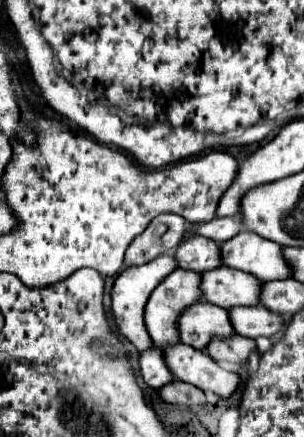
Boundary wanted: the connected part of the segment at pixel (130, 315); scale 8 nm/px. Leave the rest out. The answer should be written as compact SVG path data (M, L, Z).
M160 255L158 259L146 263L146 265L140 265L140 267L128 267L126 271L122 271L114 285L112 285L112 319L120 331L122 337L126 337L138 351L146 351L152 347L152 339L144 327L144 305L150 297L150 293L154 291L154 287L166 277L170 275L172 271L176 269L176 263L174 263L174 257L172 255Z

